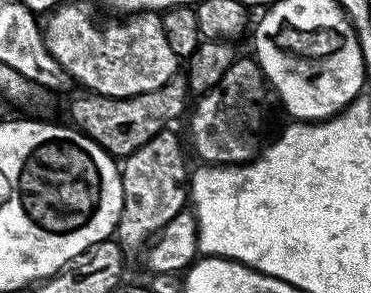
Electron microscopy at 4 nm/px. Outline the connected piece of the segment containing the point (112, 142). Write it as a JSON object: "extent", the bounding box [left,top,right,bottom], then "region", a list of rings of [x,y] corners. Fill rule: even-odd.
{"extent":[72,71,190,159],"region":[[[179,71],[171,79],[167,79],[163,87],[155,87],[155,91],[143,91],[130,97],[85,95],[82,101],[74,103],[72,120],[82,133],[102,145],[112,157],[124,159],[139,147],[143,147],[147,139],[166,132],[172,126],[169,125],[172,121],[181,116],[184,118],[190,105],[189,79],[184,72]]]}

